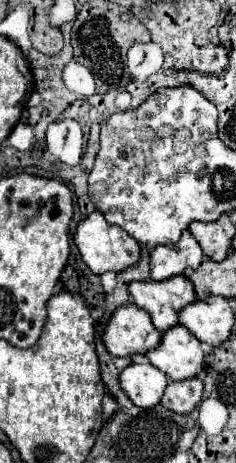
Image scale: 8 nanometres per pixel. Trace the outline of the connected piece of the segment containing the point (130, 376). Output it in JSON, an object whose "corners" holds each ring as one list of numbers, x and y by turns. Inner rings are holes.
{"corners":[[131,364,119,374,119,384,139,408,153,408,169,384,167,376,151,364]]}

